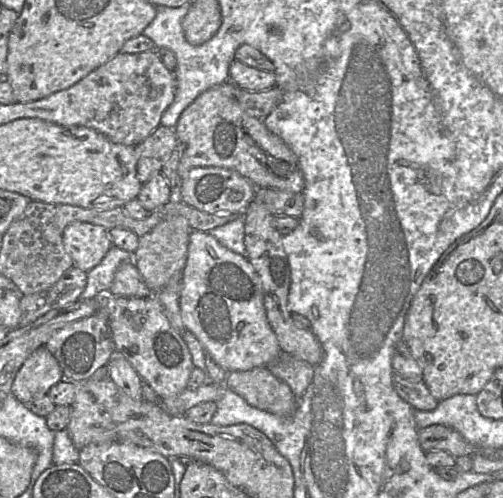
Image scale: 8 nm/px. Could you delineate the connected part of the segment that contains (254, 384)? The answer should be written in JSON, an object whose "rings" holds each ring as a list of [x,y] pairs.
{"rings":[[[267,367],[227,372],[223,384],[226,389],[260,410],[283,418],[290,418],[296,412],[298,397]]]}

